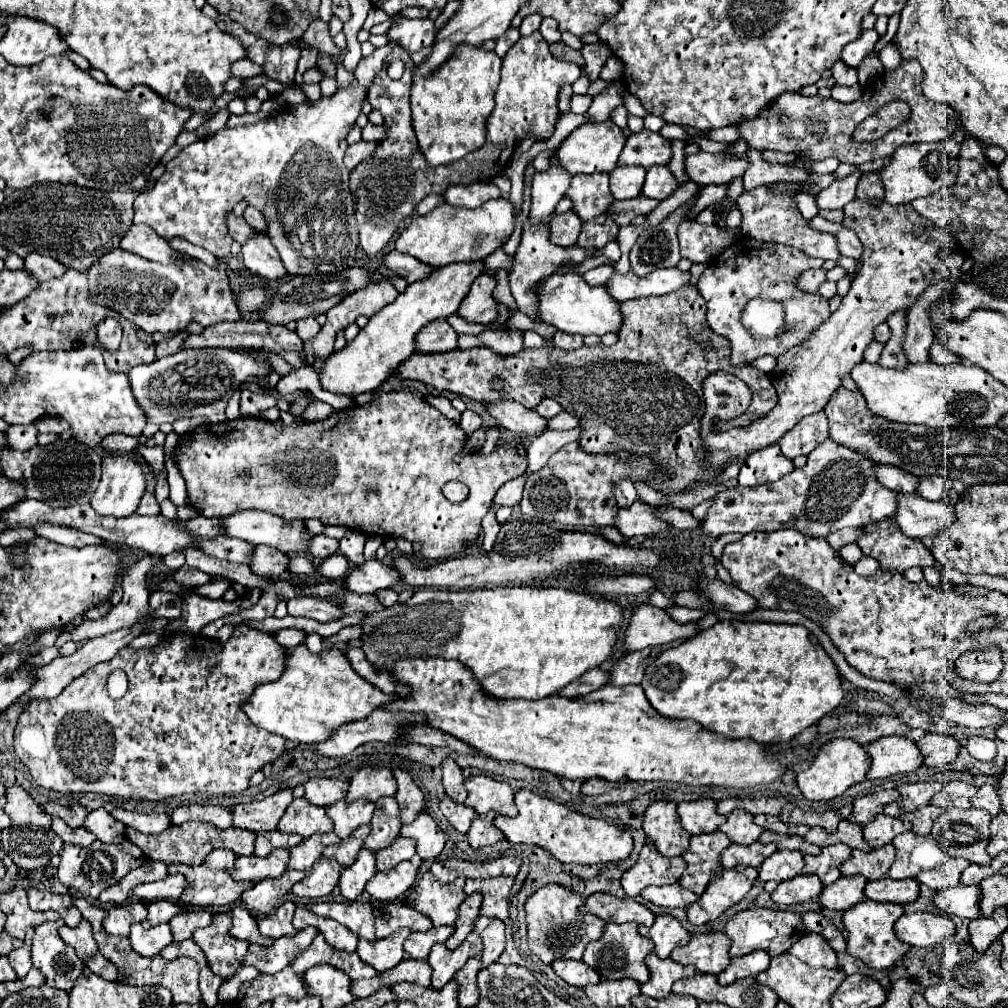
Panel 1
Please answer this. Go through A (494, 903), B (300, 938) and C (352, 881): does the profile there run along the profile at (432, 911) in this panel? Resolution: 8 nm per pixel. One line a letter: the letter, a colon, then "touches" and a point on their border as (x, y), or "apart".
A: touches (464, 889)
B: apart
C: apart

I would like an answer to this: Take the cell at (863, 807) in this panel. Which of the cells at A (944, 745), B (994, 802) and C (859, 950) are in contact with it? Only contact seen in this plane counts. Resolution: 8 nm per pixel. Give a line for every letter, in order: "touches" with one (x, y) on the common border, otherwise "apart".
A: apart
B: apart
C: apart

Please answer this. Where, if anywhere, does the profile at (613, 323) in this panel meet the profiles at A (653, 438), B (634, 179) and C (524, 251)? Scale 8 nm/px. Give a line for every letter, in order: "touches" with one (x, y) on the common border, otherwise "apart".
A: touches (621, 317)
B: apart
C: touches (535, 295)

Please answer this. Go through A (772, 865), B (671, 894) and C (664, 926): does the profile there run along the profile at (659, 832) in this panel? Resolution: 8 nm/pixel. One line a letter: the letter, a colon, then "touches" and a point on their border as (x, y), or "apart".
A: apart
B: apart
C: apart

